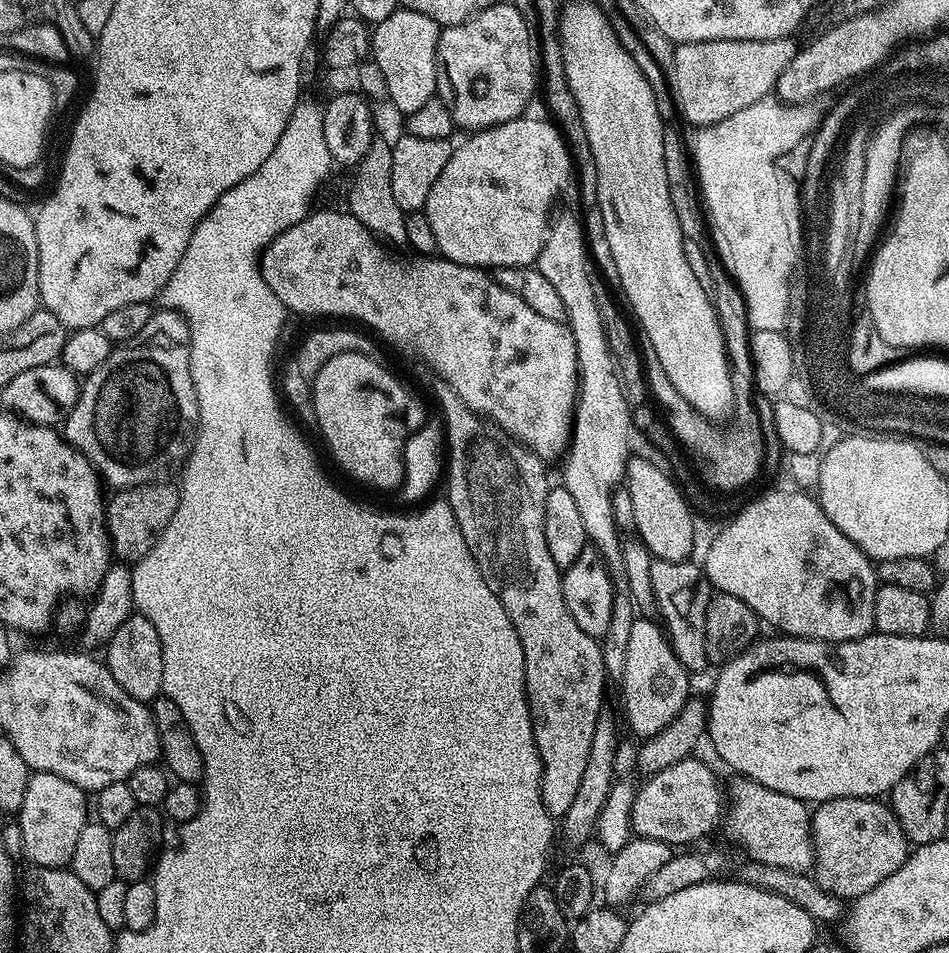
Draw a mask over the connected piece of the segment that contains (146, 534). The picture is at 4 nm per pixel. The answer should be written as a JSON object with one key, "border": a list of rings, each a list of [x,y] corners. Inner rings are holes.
{"border":[[[157,482],[143,484],[137,488],[122,488],[116,496],[107,501],[104,522],[108,525],[108,539],[112,541],[115,559],[120,562],[135,562],[142,559],[151,550],[162,530],[174,518],[174,510],[178,510],[180,493],[175,483]]]}

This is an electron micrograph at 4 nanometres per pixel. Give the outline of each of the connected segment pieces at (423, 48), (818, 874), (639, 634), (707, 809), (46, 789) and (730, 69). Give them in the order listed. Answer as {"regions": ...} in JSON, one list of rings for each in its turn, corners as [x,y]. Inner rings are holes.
{"regions":[[[[401,7],[372,28],[371,63],[376,64],[386,78],[387,103],[393,104],[405,117],[436,96],[436,55],[441,31],[441,25],[436,24],[434,18]]],[[[847,796],[837,800],[825,800],[815,805],[812,817],[812,845],[816,851],[814,878],[822,890],[834,894],[839,900],[851,902],[862,894],[874,890],[878,882],[883,882],[906,862],[910,851],[910,842],[892,812],[883,799],[866,796]]],[[[637,618],[630,626],[630,639],[626,649],[626,674],[624,687],[624,714],[632,732],[639,738],[647,738],[666,730],[690,698],[688,692],[688,669],[678,662],[668,641],[667,631],[659,623]]],[[[689,758],[647,777],[637,787],[632,807],[635,835],[654,838],[673,846],[692,846],[695,840],[721,827],[726,816],[726,792],[720,780],[697,758]]],[[[53,772],[32,773],[28,779],[26,799],[18,813],[22,841],[25,842],[24,855],[29,865],[68,868],[74,858],[74,846],[89,822],[90,800],[84,789]]],[[[783,36],[773,40],[715,40],[675,45],[670,84],[674,89],[679,115],[696,124],[697,129],[709,128],[711,124],[730,118],[730,114],[746,110],[746,106],[754,106],[754,102],[765,99],[775,89],[782,70],[786,70],[786,66],[790,66],[796,57],[798,44],[794,41],[795,39]]]]}

